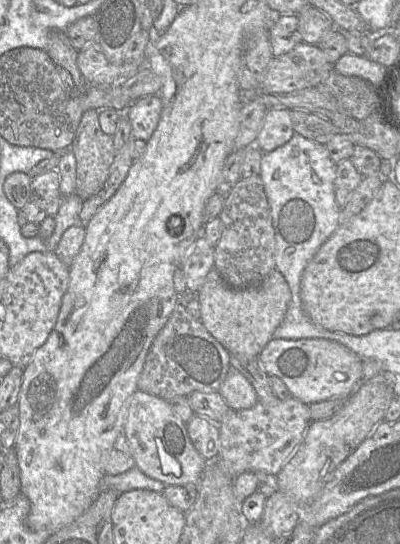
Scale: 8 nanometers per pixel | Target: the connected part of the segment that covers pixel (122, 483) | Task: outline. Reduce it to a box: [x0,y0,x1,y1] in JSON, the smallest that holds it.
[100,467,166,494]

